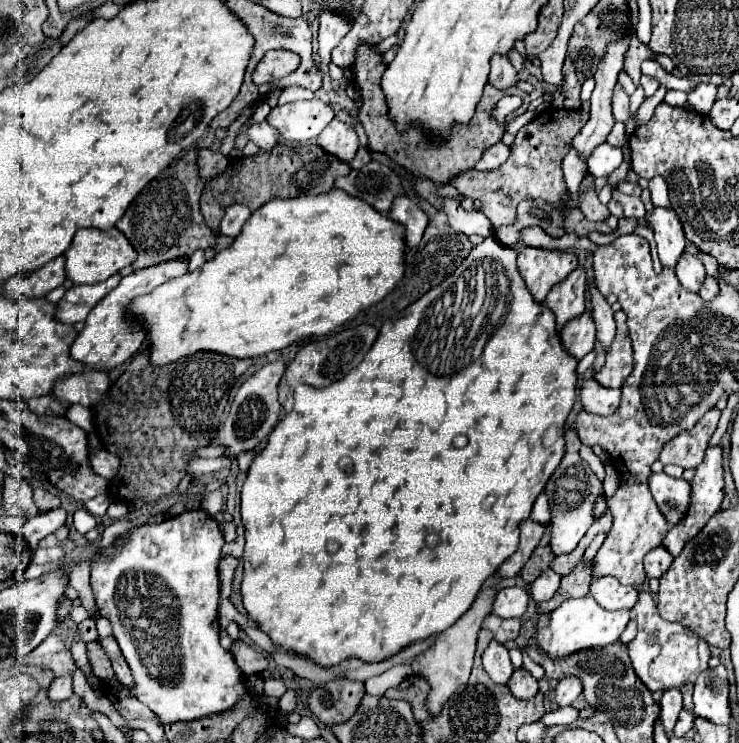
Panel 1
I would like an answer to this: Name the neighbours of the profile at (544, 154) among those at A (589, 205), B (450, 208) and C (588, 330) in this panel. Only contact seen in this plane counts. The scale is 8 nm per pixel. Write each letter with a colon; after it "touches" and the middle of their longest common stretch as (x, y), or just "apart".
A: touches (587, 218)
B: touches (488, 219)
C: apart

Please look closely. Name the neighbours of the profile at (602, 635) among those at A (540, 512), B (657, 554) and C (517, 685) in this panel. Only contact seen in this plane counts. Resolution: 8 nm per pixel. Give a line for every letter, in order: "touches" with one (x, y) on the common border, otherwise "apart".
A: apart
B: apart
C: apart

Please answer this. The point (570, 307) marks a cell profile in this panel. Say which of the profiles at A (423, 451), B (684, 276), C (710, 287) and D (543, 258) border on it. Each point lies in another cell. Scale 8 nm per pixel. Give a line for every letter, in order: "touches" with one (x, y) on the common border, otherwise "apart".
A: touches (553, 314)
B: apart
C: apart
D: touches (559, 282)

